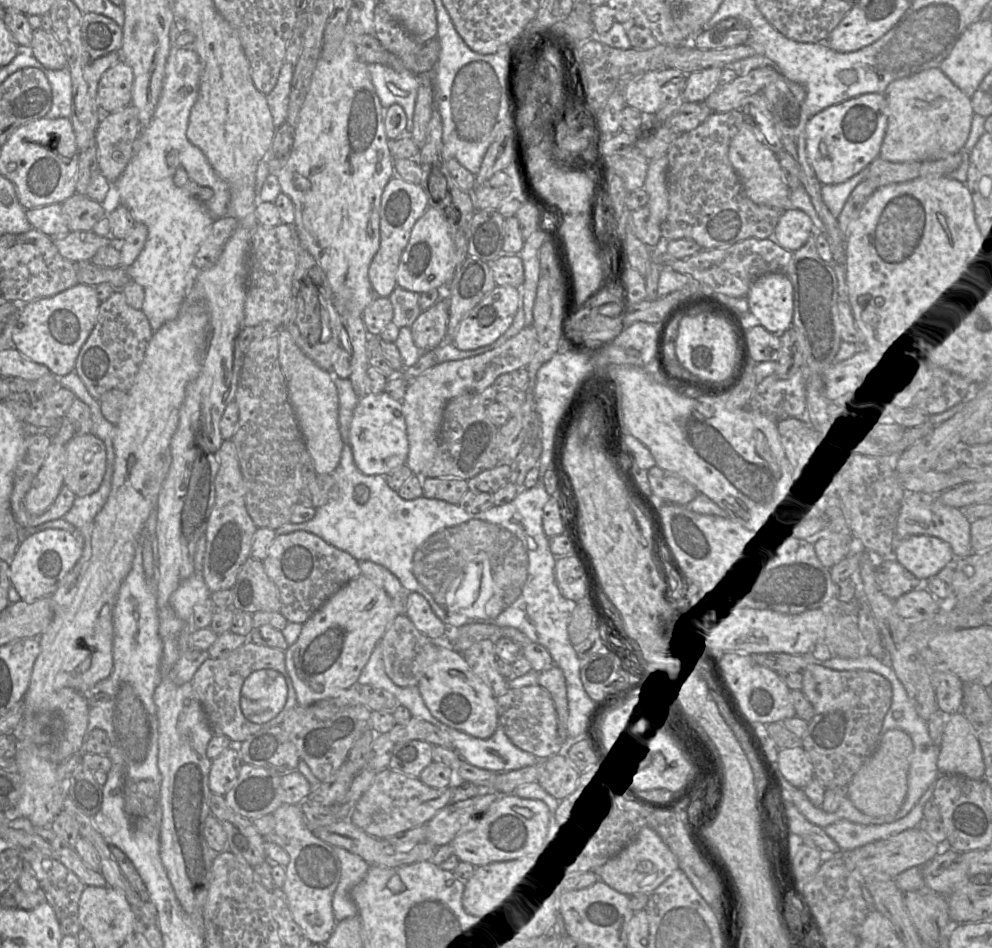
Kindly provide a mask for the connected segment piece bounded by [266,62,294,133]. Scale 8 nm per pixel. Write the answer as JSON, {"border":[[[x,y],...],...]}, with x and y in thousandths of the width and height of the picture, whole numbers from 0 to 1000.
{"border":[[[289,65],[286,66],[276,94],[268,100],[269,110],[277,133],[277,140],[278,136],[288,127],[295,78],[296,70]]]}

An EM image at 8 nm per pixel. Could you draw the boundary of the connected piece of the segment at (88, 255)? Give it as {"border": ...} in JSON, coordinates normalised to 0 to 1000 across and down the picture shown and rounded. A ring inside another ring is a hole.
{"border":[[[71,244],[53,254],[59,267],[72,276],[91,275],[101,262],[115,256],[113,250],[103,250],[94,244]]]}

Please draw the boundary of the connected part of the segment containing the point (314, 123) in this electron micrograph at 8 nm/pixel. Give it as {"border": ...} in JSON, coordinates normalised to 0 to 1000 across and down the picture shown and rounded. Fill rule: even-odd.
{"border":[[[350,35],[335,62],[329,62],[326,59],[323,59],[321,62],[315,79],[313,92],[300,121],[295,154],[287,174],[280,182],[279,189],[283,198],[283,204],[289,206],[295,214],[296,241],[302,257],[314,268],[327,286],[336,311],[345,312],[349,316],[353,318],[359,324],[359,327],[366,329],[379,313],[371,293],[371,284],[377,269],[382,263],[384,207],[392,190],[398,186],[398,181],[396,176],[397,168],[393,162],[391,145],[388,140],[387,114],[385,113],[375,89],[370,68],[361,62],[357,39],[357,35]]]}

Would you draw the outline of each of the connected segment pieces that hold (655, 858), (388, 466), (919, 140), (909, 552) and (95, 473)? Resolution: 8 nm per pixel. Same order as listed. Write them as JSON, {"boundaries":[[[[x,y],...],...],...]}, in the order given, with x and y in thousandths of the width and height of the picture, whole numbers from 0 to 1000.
{"boundaries":[[[[649,871],[643,881],[624,901],[600,918],[602,925],[620,940],[636,944],[655,942],[667,932],[684,910],[675,895],[655,872]]],[[[387,412],[362,420],[353,445],[352,469],[359,493],[368,501],[389,502],[409,489],[412,467],[404,423]]],[[[945,72],[898,86],[891,98],[894,135],[886,165],[897,171],[929,171],[970,159],[978,141],[982,117],[974,101]]],[[[917,565],[902,572],[900,589],[928,613],[943,608],[960,591],[958,575],[944,566]]],[[[93,457],[79,459],[66,468],[65,512],[77,524],[97,519],[107,496],[107,473]]]]}

